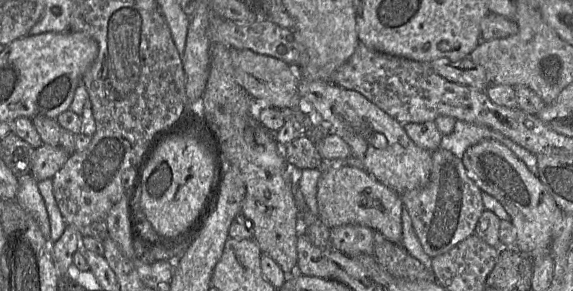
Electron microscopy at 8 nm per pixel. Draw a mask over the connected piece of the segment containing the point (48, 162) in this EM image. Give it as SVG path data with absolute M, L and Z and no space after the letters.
M43 144L33 153L30 175L37 182L52 179L69 157L70 155L61 146Z

